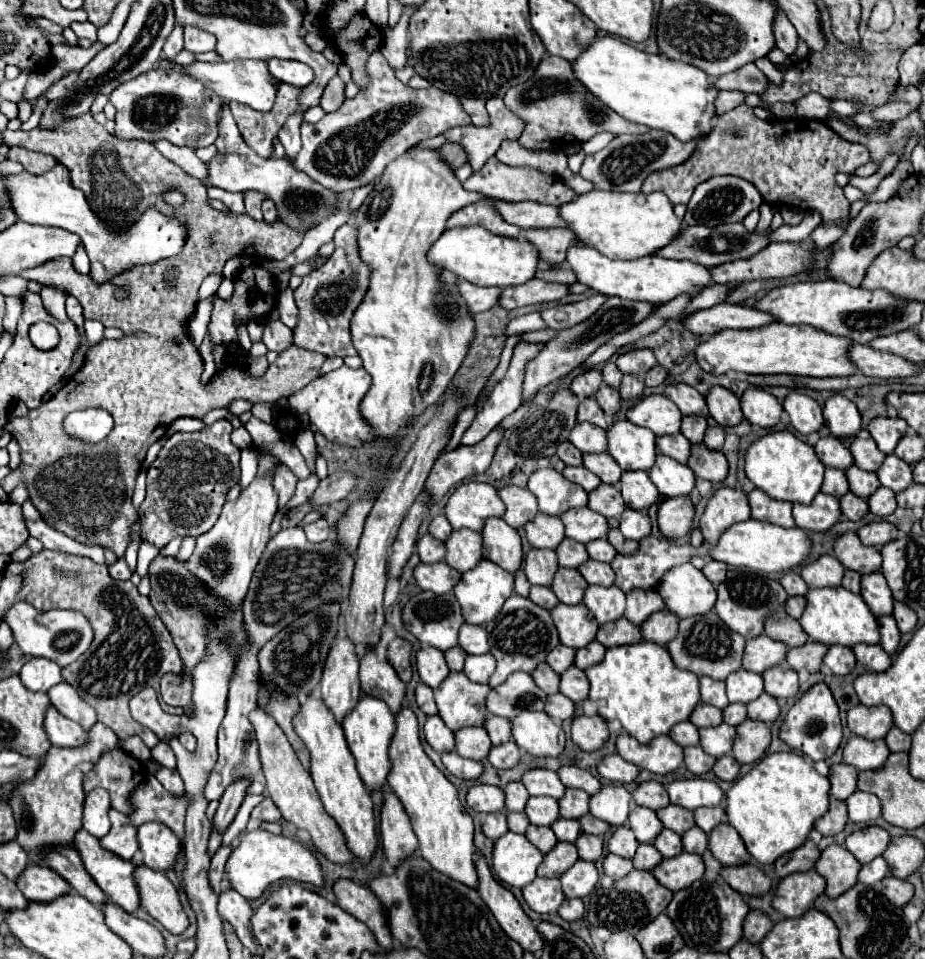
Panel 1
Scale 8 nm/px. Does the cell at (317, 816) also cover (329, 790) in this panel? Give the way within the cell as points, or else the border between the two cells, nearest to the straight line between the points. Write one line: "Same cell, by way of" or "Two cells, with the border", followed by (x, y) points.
Two cells, with the border (310, 770), (315, 787), (325, 806), (325, 811), (335, 819), (337, 825), (344, 831), (347, 845), (356, 858)

